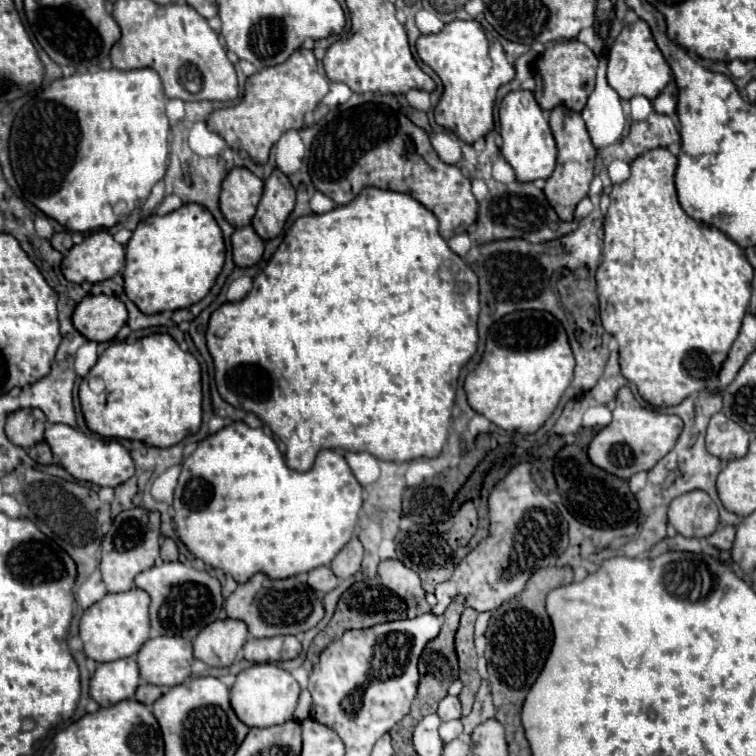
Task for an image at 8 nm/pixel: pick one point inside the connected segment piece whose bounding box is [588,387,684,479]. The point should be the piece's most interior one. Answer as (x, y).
(636, 439)

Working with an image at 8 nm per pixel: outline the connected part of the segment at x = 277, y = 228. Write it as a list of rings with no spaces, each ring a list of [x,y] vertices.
[[[274,169],[272,175],[264,181],[264,195],[262,195],[256,215],[252,219],[254,231],[264,241],[276,237],[282,231],[282,227],[294,207],[294,199],[296,199],[296,193],[294,193],[292,183],[288,181],[288,177],[282,171]]]

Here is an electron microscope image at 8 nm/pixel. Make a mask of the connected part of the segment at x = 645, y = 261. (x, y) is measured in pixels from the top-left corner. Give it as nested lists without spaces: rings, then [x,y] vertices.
[[[656,147],[652,151],[642,153],[640,157],[636,157],[632,161],[632,175],[620,183],[612,187],[610,193],[610,205],[608,205],[608,213],[604,217],[604,257],[602,263],[596,271],[596,285],[598,285],[598,301],[600,301],[600,317],[602,317],[602,325],[604,329],[616,337],[618,345],[620,345],[620,367],[622,367],[622,375],[632,381],[638,387],[638,393],[644,401],[648,401],[650,405],[656,407],[670,407],[670,405],[678,405],[682,399],[686,399],[688,395],[702,391],[702,389],[712,389],[716,387],[716,379],[718,379],[718,371],[728,355],[728,349],[732,347],[734,339],[738,337],[742,319],[746,315],[748,303],[750,303],[750,293],[752,293],[752,265],[748,263],[748,259],[744,259],[744,249],[738,247],[734,241],[730,241],[720,229],[704,225],[694,221],[692,217],[688,217],[676,197],[676,187],[674,187],[674,171],[676,171],[676,163],[678,159],[662,147]]]

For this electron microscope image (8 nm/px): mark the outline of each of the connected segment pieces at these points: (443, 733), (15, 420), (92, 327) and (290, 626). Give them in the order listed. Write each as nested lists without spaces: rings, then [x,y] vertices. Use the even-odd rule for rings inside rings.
[[[460,719],[446,721],[446,723],[440,725],[440,739],[442,739],[442,743],[450,743],[458,735],[462,735],[462,723],[460,723]]]
[[[18,409],[8,415],[6,435],[14,445],[24,449],[42,441],[46,417],[40,409]]]
[[[86,295],[72,315],[74,327],[90,341],[104,343],[114,339],[114,335],[126,323],[128,313],[120,299],[108,295]]]
[[[256,573],[252,579],[248,579],[248,583],[238,585],[238,589],[224,601],[224,609],[228,613],[230,619],[240,619],[248,625],[248,631],[252,637],[276,637],[276,635],[298,635],[304,633],[312,627],[316,627],[316,623],[324,617],[324,607],[320,601],[320,595],[308,587],[306,583],[300,583],[296,577],[288,577],[288,579],[270,579],[264,573]]]

